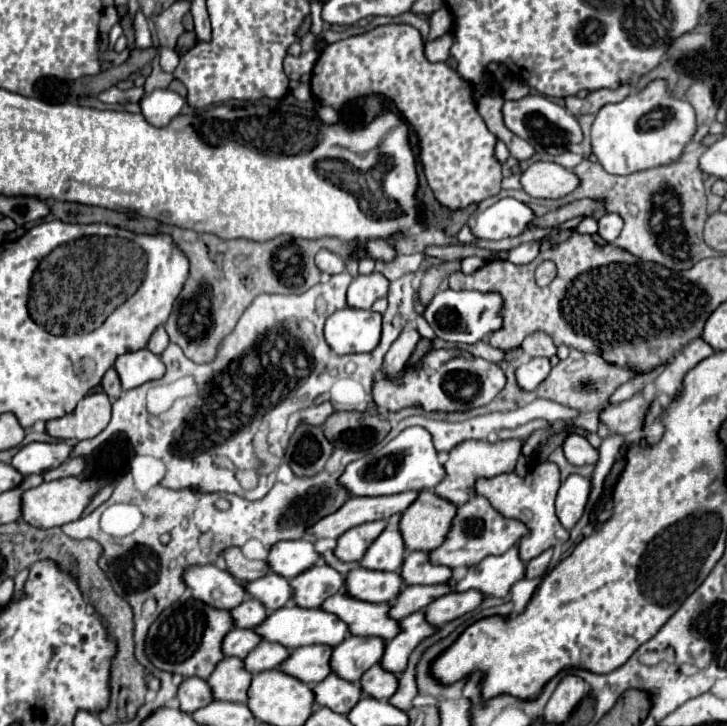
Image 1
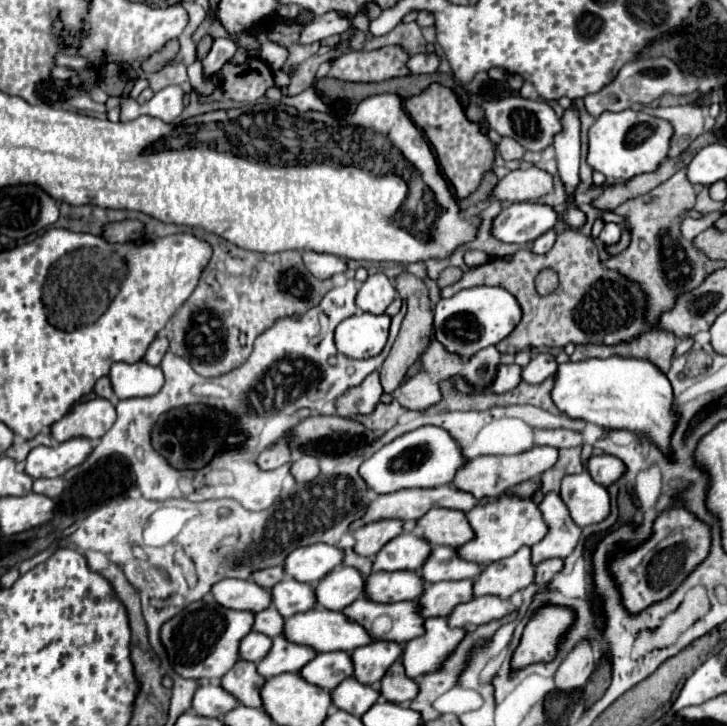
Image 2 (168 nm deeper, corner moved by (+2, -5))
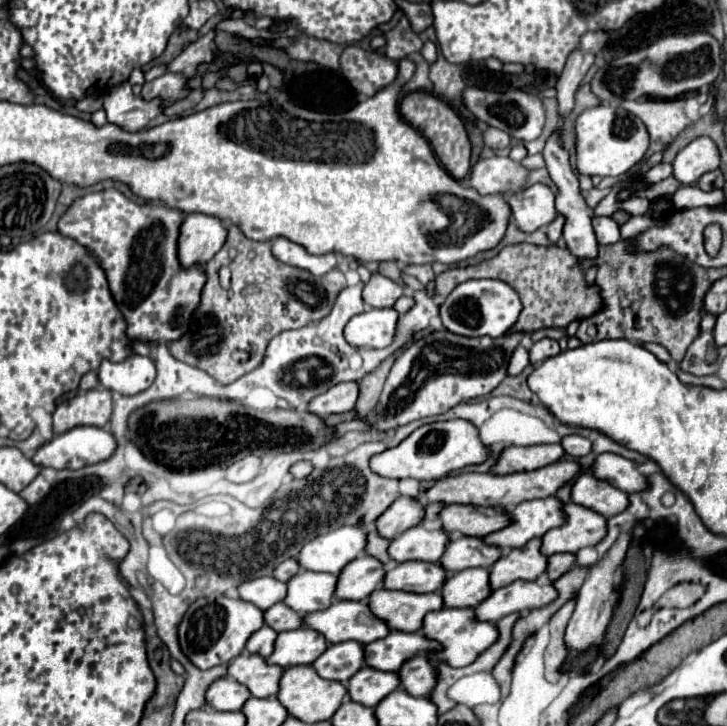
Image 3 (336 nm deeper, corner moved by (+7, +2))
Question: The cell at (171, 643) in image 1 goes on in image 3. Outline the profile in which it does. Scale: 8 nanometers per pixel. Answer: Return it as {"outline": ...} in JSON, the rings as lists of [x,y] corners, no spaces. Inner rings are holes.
{"outline":[[[203,597],[197,599],[185,613],[179,625],[179,643],[191,663],[195,663],[199,669],[211,669],[215,665],[229,663],[233,657],[239,657],[247,639],[263,625],[263,611],[253,603],[231,597]]]}

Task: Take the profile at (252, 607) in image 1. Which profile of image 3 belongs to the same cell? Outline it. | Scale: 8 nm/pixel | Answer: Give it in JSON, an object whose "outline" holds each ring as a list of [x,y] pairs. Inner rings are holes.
{"outline":[[[275,603],[273,607],[269,607],[265,611],[265,623],[273,629],[277,629],[277,633],[281,631],[291,631],[291,629],[299,629],[303,627],[303,617],[293,611],[291,607],[287,607],[285,603]]]}

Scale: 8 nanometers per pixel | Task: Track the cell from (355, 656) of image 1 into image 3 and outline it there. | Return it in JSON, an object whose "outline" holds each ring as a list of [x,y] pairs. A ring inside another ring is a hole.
{"outline":[[[391,631],[389,637],[365,645],[365,663],[379,671],[399,671],[405,661],[419,653],[441,651],[441,645],[419,633]]]}

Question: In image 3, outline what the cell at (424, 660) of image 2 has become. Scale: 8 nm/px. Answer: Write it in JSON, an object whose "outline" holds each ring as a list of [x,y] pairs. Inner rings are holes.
{"outline":[[[445,607],[441,611],[429,613],[425,617],[425,623],[423,623],[423,633],[427,637],[433,637],[435,641],[441,641],[441,645],[445,645],[445,649],[441,653],[433,653],[433,657],[437,657],[441,661],[449,661],[449,665],[453,665],[453,667],[471,665],[483,651],[487,651],[499,639],[497,625],[477,621],[475,611],[471,607],[467,607],[467,609]]]}

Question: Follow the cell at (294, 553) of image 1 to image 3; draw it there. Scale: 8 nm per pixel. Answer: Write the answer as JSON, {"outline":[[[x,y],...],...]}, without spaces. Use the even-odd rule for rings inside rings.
{"outline":[[[363,523],[343,525],[335,531],[315,537],[301,549],[299,565],[309,571],[325,571],[339,575],[347,563],[365,551],[367,533]]]}

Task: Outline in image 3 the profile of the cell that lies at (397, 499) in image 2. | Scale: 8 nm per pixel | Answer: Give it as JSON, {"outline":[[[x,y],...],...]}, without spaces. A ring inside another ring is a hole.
{"outline":[[[557,461],[547,465],[545,469],[535,469],[533,473],[511,473],[511,475],[495,475],[495,473],[461,473],[455,477],[439,479],[427,493],[425,501],[443,501],[451,503],[469,503],[469,505],[505,505],[513,509],[515,505],[529,499],[543,499],[555,495],[565,483],[573,481],[581,473],[581,465],[577,461]]]}

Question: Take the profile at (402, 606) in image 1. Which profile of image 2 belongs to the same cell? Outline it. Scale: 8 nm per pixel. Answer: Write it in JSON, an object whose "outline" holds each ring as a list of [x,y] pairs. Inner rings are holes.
{"outline":[[[456,580],[456,582],[436,582],[424,588],[418,598],[420,614],[424,618],[430,616],[448,616],[456,604],[462,604],[472,598],[472,580]]]}

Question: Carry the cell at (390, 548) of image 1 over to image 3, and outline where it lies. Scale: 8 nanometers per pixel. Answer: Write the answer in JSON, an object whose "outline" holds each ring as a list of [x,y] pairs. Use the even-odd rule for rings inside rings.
{"outline":[[[423,525],[407,529],[389,545],[389,555],[395,561],[439,561],[449,543],[449,533],[443,529],[429,531]]]}

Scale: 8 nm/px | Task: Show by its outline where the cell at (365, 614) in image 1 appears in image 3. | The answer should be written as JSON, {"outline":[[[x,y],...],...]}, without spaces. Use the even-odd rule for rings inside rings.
{"outline":[[[377,589],[369,595],[369,605],[375,617],[387,621],[389,629],[413,633],[423,627],[427,613],[443,609],[443,597],[441,593],[417,595],[409,591]]]}

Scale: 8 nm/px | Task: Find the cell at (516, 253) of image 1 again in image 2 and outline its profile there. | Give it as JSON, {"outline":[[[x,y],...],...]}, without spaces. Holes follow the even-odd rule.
{"outline":[[[548,230],[546,234],[538,236],[538,238],[536,238],[536,240],[530,244],[530,250],[532,250],[534,254],[546,254],[546,252],[552,248],[554,238],[556,238],[556,234],[554,234],[552,230]]]}

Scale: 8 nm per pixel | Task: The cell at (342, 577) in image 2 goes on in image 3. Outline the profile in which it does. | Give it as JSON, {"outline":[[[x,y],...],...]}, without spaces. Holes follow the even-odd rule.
{"outline":[[[363,553],[361,557],[357,557],[357,561],[353,561],[353,565],[345,567],[345,573],[339,575],[335,597],[349,601],[363,601],[377,587],[383,585],[383,579],[385,579],[383,563]]]}

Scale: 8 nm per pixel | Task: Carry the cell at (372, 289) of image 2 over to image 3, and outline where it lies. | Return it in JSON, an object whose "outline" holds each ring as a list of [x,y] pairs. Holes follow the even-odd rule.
{"outline":[[[373,273],[363,289],[363,301],[371,307],[393,307],[401,295],[403,295],[403,285],[379,273]]]}

